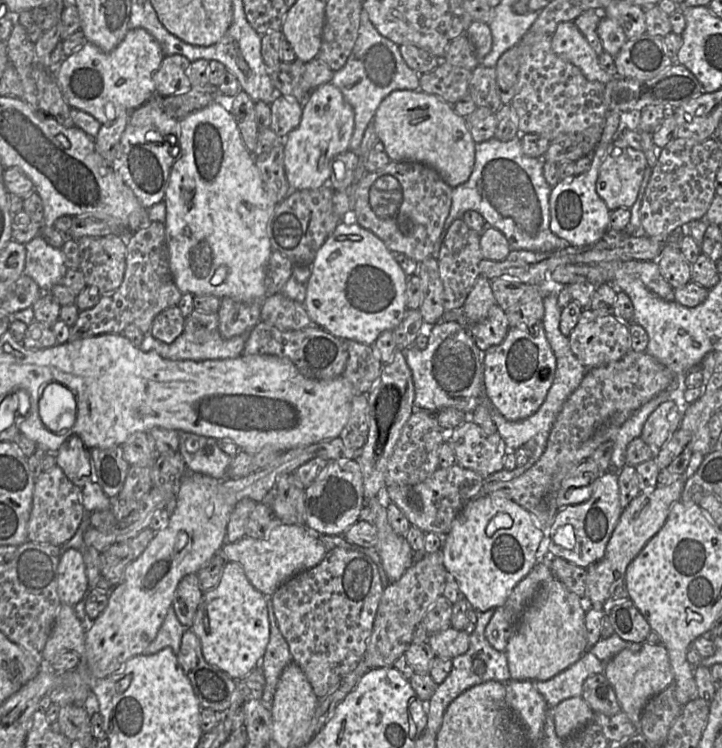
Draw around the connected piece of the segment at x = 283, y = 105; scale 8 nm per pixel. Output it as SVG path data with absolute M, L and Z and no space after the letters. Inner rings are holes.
M280 96L271 105L270 128L281 139L297 128L300 124L303 103L291 96Z

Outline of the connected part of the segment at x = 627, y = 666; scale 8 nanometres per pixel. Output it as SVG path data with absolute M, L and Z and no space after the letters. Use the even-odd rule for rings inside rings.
M648 642L631 645L620 651L605 663L603 674L612 685L622 712L628 716L638 732L641 713L646 703L674 682L666 648L664 645L652 645Z

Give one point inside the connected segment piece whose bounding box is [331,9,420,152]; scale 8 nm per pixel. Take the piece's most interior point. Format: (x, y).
(375, 68)

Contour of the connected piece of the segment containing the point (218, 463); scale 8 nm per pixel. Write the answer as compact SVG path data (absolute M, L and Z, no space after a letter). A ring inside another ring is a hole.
M178 432L179 452L185 461L187 473L202 473L217 480L226 479L233 457L219 448L217 439Z

